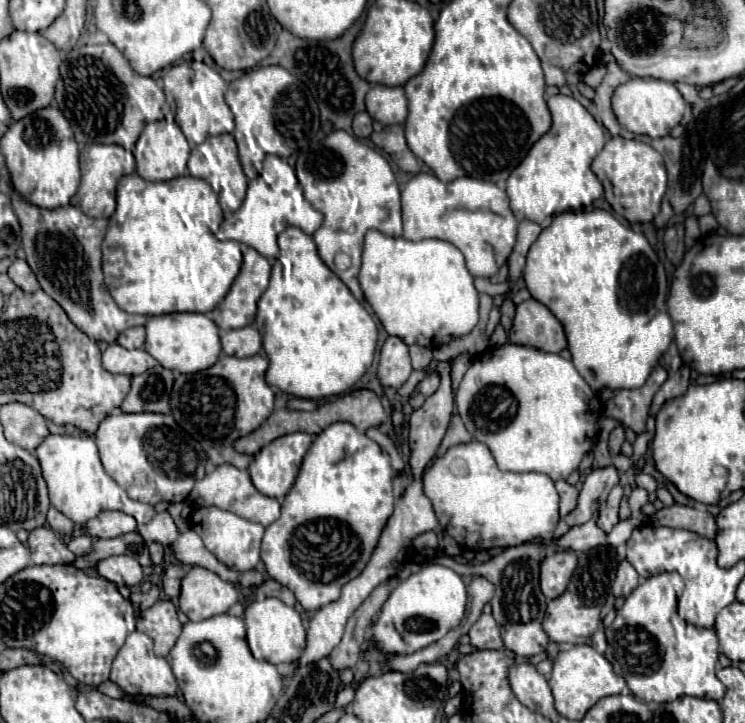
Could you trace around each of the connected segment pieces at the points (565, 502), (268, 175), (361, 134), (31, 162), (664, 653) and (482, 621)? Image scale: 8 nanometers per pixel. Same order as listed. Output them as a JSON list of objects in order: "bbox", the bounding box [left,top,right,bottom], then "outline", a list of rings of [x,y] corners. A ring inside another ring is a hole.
[{"bbox":[556,480,578,518],"outline":[[[558,480],[556,482],[556,490],[560,494],[560,518],[568,516],[576,504],[578,504],[578,488],[576,486],[570,486],[566,484],[564,480]]]},{"bbox":[216,156,322,260],"outline":[[[266,156],[262,174],[248,184],[248,192],[240,210],[236,210],[222,222],[220,230],[216,232],[216,238],[242,242],[260,252],[264,258],[272,260],[278,254],[276,236],[288,226],[296,226],[306,234],[314,234],[322,226],[322,214],[304,200],[294,170],[278,156]]]},{"bbox":[354,112,372,138],"outline":[[[366,112],[356,114],[356,118],[354,118],[354,134],[358,138],[370,138],[370,134],[372,134],[372,118]]]},{"bbox":[2,106,80,208],"outline":[[[48,106],[28,118],[12,122],[2,138],[2,154],[10,170],[12,186],[24,200],[40,208],[58,208],[66,206],[76,194],[80,184],[78,144],[68,120],[56,106]]]},{"bbox":[606,572,726,702],"outline":[[[662,572],[646,578],[624,600],[612,622],[614,640],[606,648],[610,660],[610,646],[614,650],[616,674],[622,674],[632,694],[646,702],[672,702],[680,696],[698,696],[720,702],[726,686],[716,678],[718,638],[714,628],[696,628],[680,618],[677,611],[678,594],[674,586],[683,586],[677,572]]]},{"bbox":[468,614,504,650],"outline":[[[482,614],[478,622],[470,628],[468,636],[470,636],[470,644],[476,650],[502,650],[504,648],[502,638],[500,638],[500,628],[496,620],[492,618],[492,614]]]}]

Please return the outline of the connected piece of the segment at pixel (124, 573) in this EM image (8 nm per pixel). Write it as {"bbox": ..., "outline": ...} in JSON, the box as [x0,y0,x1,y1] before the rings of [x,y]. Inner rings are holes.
{"bbox":[96,556,144,588],"outline":[[[112,556],[112,558],[106,558],[98,564],[96,572],[114,582],[116,586],[122,586],[122,582],[130,588],[130,586],[136,586],[142,582],[144,578],[144,572],[142,572],[142,566],[136,558],[132,556]]]}

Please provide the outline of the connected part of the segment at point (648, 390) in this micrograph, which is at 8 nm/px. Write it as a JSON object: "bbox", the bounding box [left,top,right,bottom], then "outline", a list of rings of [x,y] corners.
{"bbox":[604,366,666,434],"outline":[[[656,366],[642,388],[616,392],[614,398],[604,404],[604,416],[612,416],[620,420],[624,426],[632,428],[636,434],[642,434],[646,430],[646,418],[652,398],[664,382],[666,370],[662,366]]]}

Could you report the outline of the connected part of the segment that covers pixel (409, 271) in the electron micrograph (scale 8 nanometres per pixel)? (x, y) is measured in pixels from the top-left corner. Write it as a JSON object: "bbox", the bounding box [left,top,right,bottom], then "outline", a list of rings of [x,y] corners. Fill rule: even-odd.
{"bbox":[358,230,478,348],"outline":[[[368,230],[366,240],[364,240],[362,266],[360,266],[358,280],[360,280],[360,286],[362,286],[362,292],[364,292],[366,302],[372,306],[374,314],[378,316],[378,320],[382,322],[382,326],[386,328],[386,332],[392,334],[392,336],[402,338],[408,346],[410,346],[410,344],[420,344],[420,346],[432,348],[434,344],[446,344],[446,342],[450,342],[450,340],[456,338],[456,336],[468,334],[468,332],[478,324],[478,292],[476,292],[474,284],[472,284],[474,278],[472,278],[472,274],[466,270],[462,252],[460,252],[456,246],[452,246],[450,242],[444,242],[444,240],[420,240],[420,242],[410,242],[410,240],[404,240],[404,238],[390,238],[390,236],[386,236],[386,234],[380,234],[378,230]]]}

